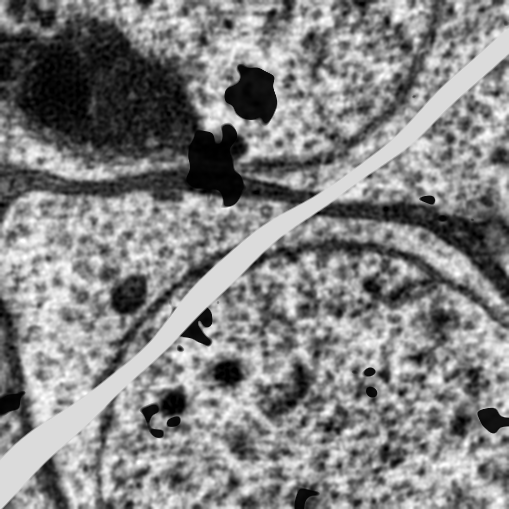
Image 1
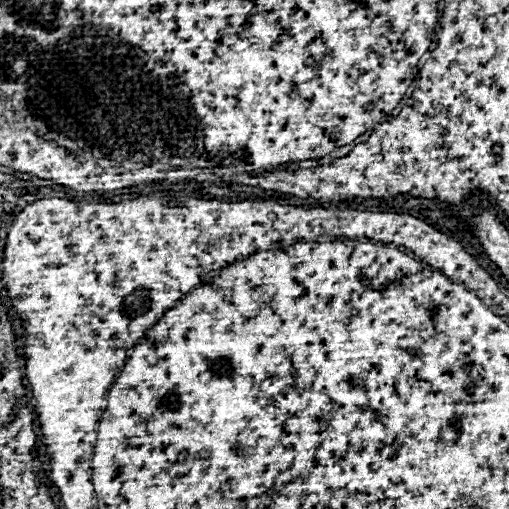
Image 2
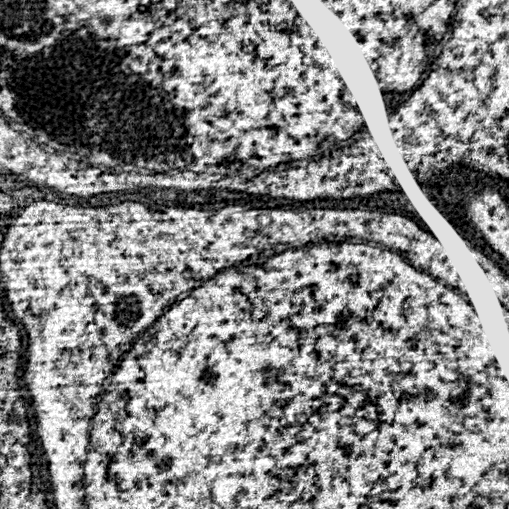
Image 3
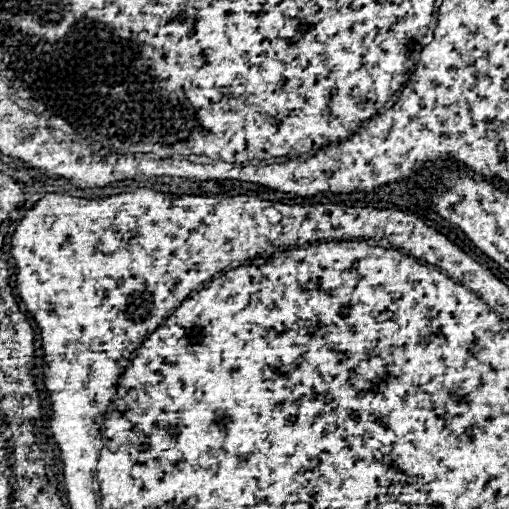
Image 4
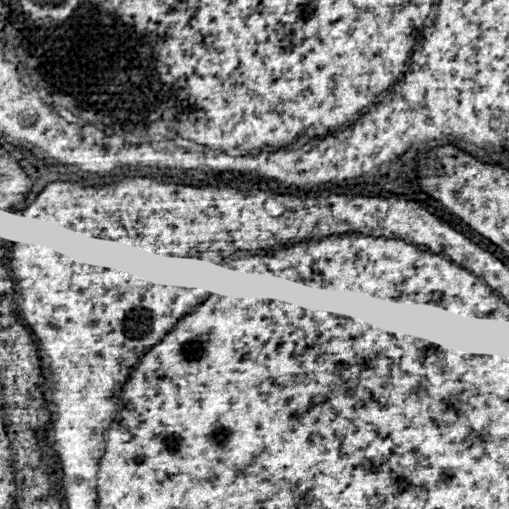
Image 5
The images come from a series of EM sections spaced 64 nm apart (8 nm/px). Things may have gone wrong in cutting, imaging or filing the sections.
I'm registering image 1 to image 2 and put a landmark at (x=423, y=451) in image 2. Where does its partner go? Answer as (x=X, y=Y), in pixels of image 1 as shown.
(x=426, y=454)

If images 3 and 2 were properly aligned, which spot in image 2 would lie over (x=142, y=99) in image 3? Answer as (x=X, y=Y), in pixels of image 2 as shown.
(x=153, y=93)

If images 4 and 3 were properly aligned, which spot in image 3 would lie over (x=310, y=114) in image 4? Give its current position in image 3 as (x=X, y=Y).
(x=305, y=117)

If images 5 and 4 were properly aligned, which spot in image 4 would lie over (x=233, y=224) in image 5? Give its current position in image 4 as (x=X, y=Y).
(x=232, y=231)

